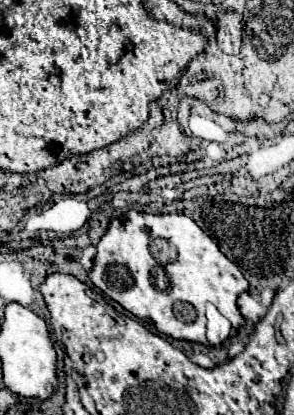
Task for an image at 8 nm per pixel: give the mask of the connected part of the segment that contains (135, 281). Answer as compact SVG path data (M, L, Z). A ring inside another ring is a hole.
M129 209L121 217L113 217L109 221L109 227L105 235L97 243L97 255L93 259L93 269L89 271L89 279L93 281L95 287L99 287L107 297L117 301L121 307L125 307L129 313L143 321L153 321L155 329L163 335L169 335L173 339L185 339L185 341L195 341L208 345L206 337L206 305L213 303L223 317L231 321L233 333L243 325L243 317L237 309L237 295L249 289L247 279L239 271L235 263L231 263L217 247L217 243L199 229L199 225L183 215L183 213L145 213L137 209ZM155 237L167 239L171 245L177 247L179 255L177 261L169 265L159 265L151 253L149 253L149 241Z

